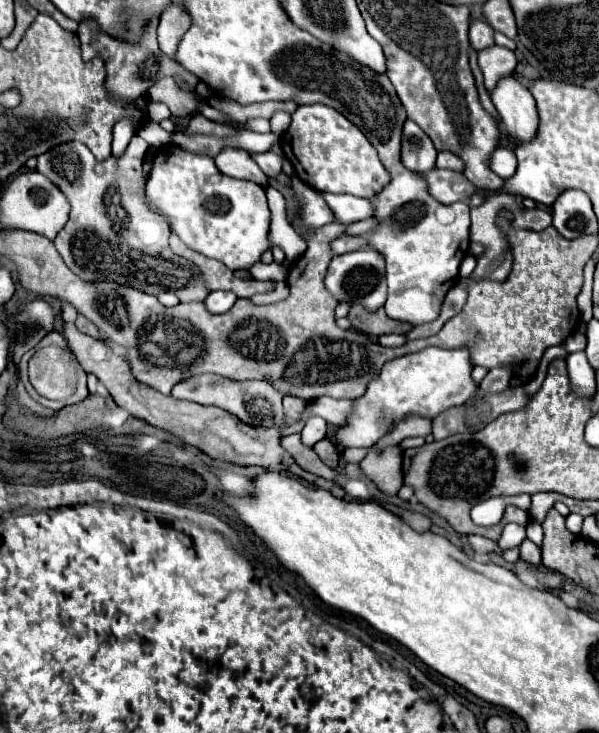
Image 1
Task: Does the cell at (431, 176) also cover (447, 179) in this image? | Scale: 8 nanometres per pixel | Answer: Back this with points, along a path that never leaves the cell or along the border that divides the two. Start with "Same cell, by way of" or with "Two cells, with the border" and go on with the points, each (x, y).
Same cell, by way of (435, 172)

